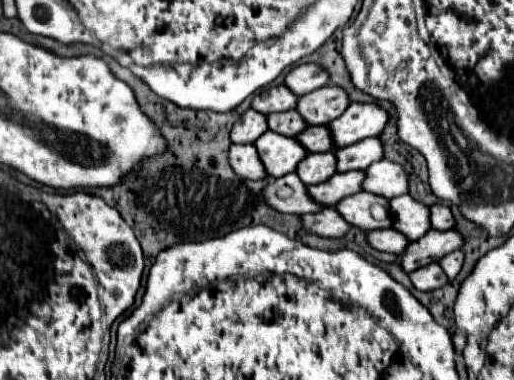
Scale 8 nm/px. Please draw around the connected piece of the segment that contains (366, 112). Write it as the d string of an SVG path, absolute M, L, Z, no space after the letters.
M351 102L343 116L331 122L329 130L337 148L351 146L369 136L379 136L389 122L389 112L379 104Z

